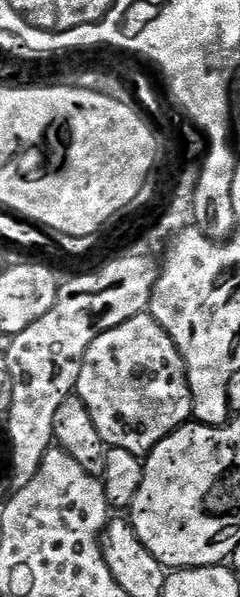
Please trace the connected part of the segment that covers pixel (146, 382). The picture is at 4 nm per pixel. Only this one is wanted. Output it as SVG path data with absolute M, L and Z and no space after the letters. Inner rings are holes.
M147 312L118 324L118 328L102 332L88 345L74 394L86 404L86 412L90 412L90 420L94 420L94 428L98 428L98 436L102 436L105 447L137 456L147 456L158 443L166 440L166 436L170 436L170 432L192 418L186 364L178 348L174 348L174 340L166 336L166 328Z

